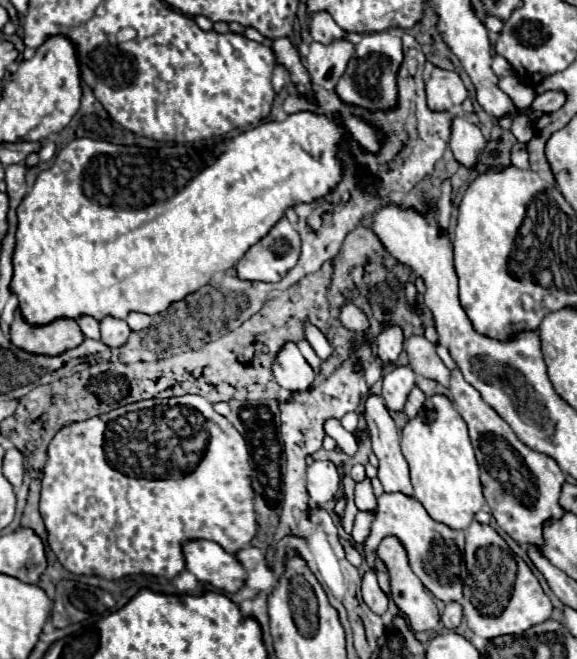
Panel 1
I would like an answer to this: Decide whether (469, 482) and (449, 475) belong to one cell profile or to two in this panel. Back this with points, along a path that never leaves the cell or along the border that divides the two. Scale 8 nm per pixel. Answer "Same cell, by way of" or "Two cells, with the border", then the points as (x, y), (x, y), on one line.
Same cell, by way of (454, 487)

